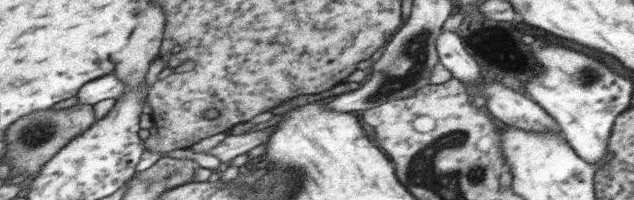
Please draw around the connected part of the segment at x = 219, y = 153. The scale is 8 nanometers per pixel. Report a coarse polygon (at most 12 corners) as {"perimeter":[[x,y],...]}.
{"perimeter":[[275,126],[227,136],[205,151],[229,163],[265,143]]}

